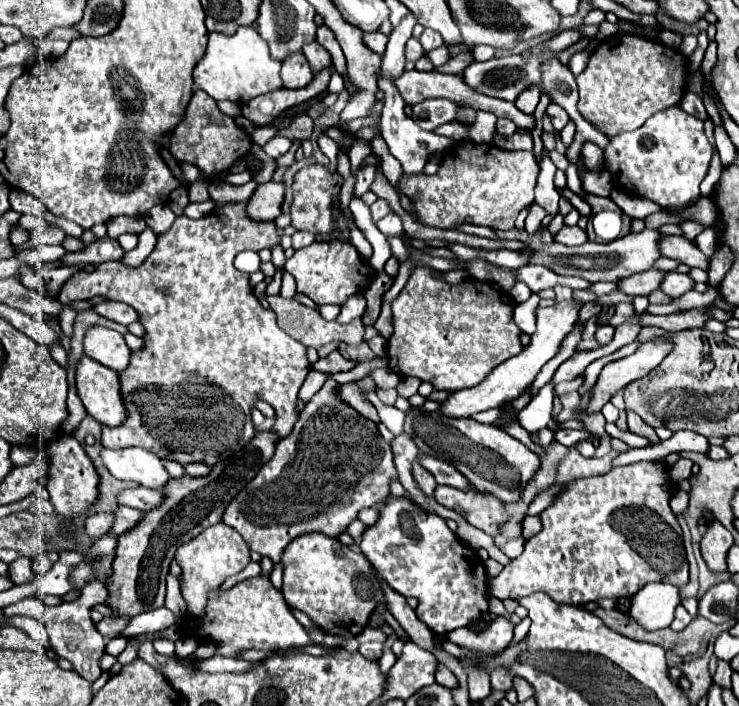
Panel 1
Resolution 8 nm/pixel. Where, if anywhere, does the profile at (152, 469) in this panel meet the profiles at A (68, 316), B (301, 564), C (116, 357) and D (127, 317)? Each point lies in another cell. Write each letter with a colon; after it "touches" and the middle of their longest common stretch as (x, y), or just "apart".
A: apart
B: apart
C: apart
D: apart

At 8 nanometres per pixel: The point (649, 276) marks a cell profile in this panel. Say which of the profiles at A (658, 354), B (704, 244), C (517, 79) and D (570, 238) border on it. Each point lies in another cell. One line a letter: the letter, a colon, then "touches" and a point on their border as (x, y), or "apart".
A: apart
B: apart
C: apart
D: apart

